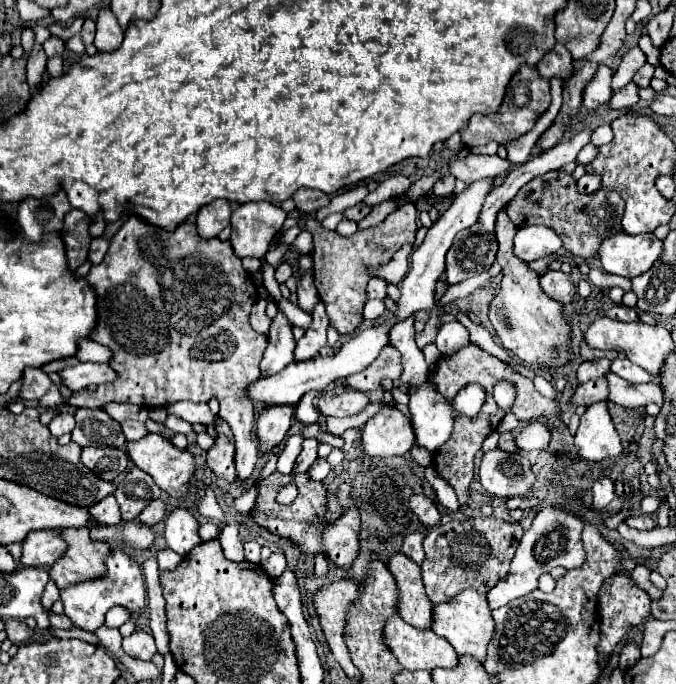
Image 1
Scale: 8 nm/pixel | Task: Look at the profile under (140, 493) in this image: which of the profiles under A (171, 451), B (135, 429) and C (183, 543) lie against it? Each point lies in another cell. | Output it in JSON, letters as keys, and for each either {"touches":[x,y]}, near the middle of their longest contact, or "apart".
{"A":{"touches":[149,475]},"B":"apart","C":"apart"}

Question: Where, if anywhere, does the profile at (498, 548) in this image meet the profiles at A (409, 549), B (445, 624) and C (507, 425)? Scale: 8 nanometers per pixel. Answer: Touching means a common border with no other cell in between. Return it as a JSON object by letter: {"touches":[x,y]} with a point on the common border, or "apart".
{"A":{"touches":[424,549]},"B":{"touches":[459,593]},"C":"apart"}

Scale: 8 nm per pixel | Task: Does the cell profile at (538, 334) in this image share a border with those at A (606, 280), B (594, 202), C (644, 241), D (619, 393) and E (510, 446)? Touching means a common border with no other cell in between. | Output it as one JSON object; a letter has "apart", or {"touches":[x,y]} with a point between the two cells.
{"A":"apart","B":{"touches":[511,218]},"C":"apart","D":"apart","E":"apart"}

